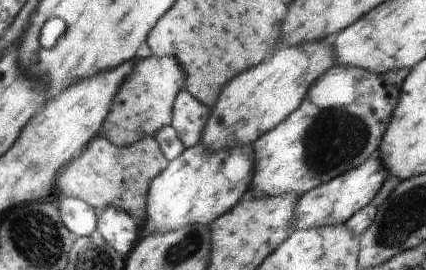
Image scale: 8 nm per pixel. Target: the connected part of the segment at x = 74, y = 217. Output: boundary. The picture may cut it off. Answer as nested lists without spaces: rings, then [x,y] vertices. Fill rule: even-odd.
[[[67,197],[61,203],[61,211],[63,211],[63,223],[67,223],[67,227],[71,227],[71,231],[75,231],[75,235],[91,235],[98,227],[98,215],[95,213],[94,207],[86,200],[73,199]]]

